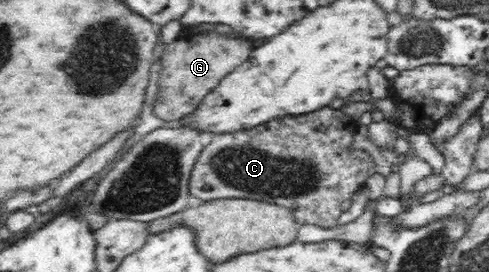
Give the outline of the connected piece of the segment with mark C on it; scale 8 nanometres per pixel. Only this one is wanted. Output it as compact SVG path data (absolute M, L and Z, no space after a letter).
M324 107L308 115L274 121L272 125L264 125L264 129L256 129L252 133L240 133L236 137L211 136L192 164L187 183L189 197L200 203L230 197L267 201L290 209L300 226L334 228L336 220L344 213L344 204L352 201L360 189L364 190L367 181L380 173L376 157L360 149L360 145L352 145L357 130L356 117L341 109Z

